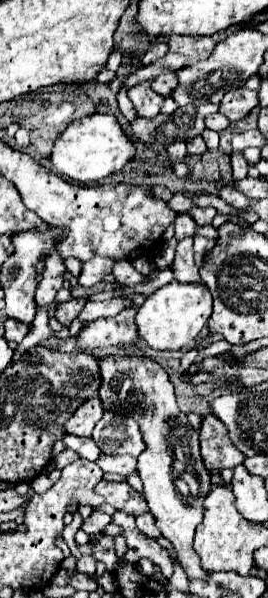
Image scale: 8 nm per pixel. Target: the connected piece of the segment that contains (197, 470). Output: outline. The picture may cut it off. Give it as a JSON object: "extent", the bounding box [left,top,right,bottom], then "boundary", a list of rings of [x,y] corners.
{"extent":[99,355,211,579],"boundary":[[[133,355],[133,357],[103,357],[101,361],[101,389],[99,389],[99,397],[103,401],[103,407],[109,411],[121,411],[129,413],[129,417],[133,417],[143,433],[143,439],[147,443],[147,449],[141,453],[139,463],[137,463],[137,471],[143,479],[143,497],[149,503],[149,509],[155,517],[155,525],[161,531],[161,535],[165,539],[169,539],[177,551],[177,559],[183,567],[183,571],[187,573],[187,579],[209,579],[209,573],[205,573],[205,569],[201,569],[201,559],[197,557],[195,549],[193,549],[193,533],[195,527],[201,523],[203,517],[203,501],[211,491],[211,475],[207,473],[207,469],[203,467],[203,459],[199,453],[199,433],[191,427],[187,415],[177,407],[175,403],[175,389],[173,383],[169,381],[165,369],[151,361],[151,359],[143,359],[141,355]]]}

